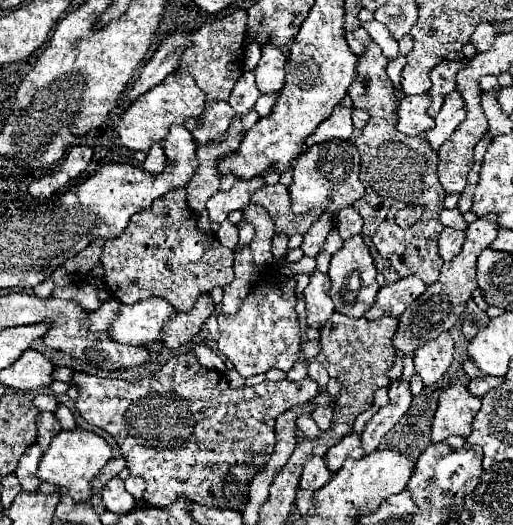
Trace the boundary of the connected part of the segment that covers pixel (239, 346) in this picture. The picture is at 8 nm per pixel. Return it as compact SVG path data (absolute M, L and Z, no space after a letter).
M268 267L236 313L218 315L220 325L218 349L234 363L236 371L242 377L266 373L272 367L290 371L290 367L296 363L300 327L298 315L294 311L296 305L294 285L296 281L292 277L280 275L276 267Z

